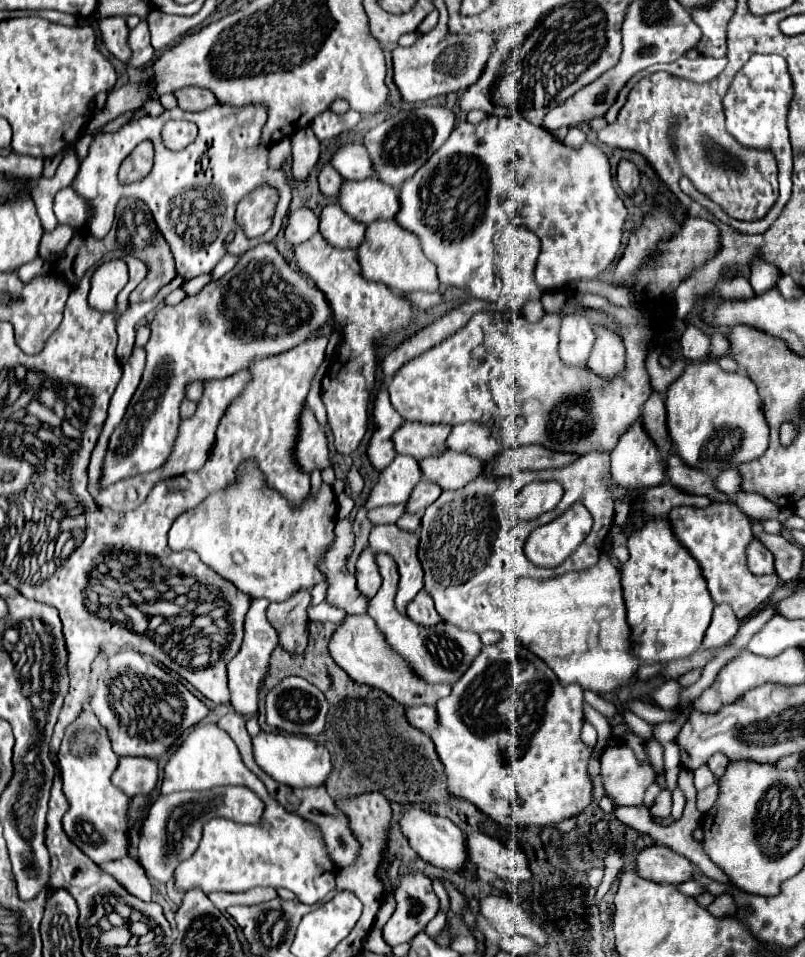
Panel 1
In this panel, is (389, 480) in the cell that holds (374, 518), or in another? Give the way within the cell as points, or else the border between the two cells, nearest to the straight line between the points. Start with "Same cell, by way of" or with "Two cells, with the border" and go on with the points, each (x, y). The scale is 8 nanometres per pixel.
Two cells, with the border (367, 512), (369, 510), (372, 510), (373, 508), (378, 508), (381, 506), (390, 506), (406, 503)

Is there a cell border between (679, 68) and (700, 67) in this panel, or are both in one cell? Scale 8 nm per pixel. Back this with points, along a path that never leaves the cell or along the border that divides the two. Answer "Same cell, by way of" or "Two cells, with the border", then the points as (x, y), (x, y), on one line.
Same cell, by way of (691, 76)

